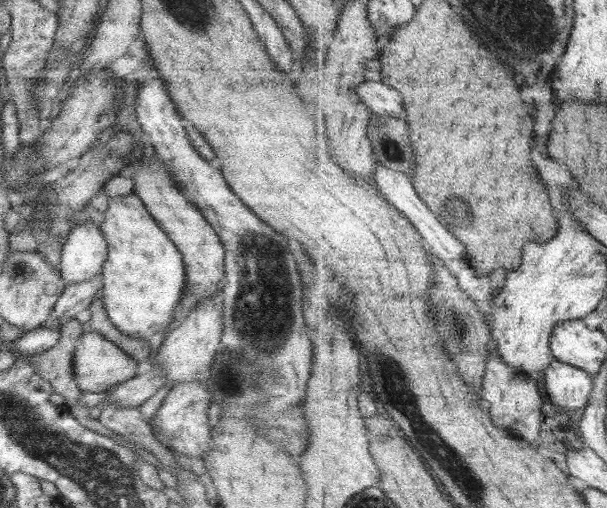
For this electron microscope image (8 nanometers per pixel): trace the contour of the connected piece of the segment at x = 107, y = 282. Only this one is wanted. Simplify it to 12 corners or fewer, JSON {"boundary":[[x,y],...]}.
{"boundary":[[133,193],[107,197],[99,296],[155,351],[185,287],[181,254]]}

